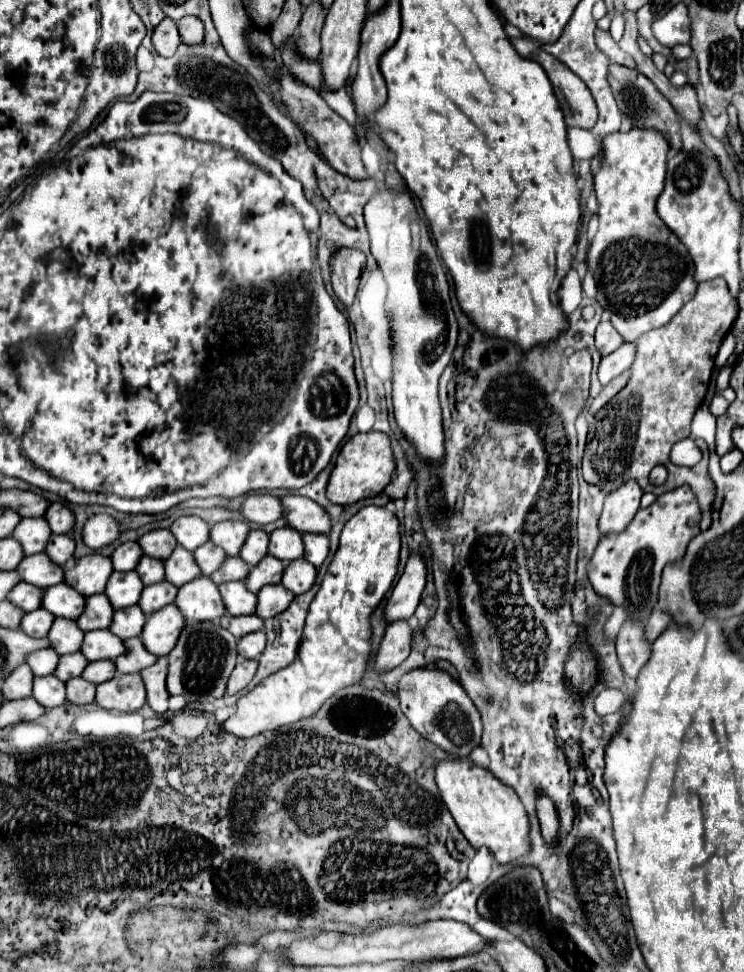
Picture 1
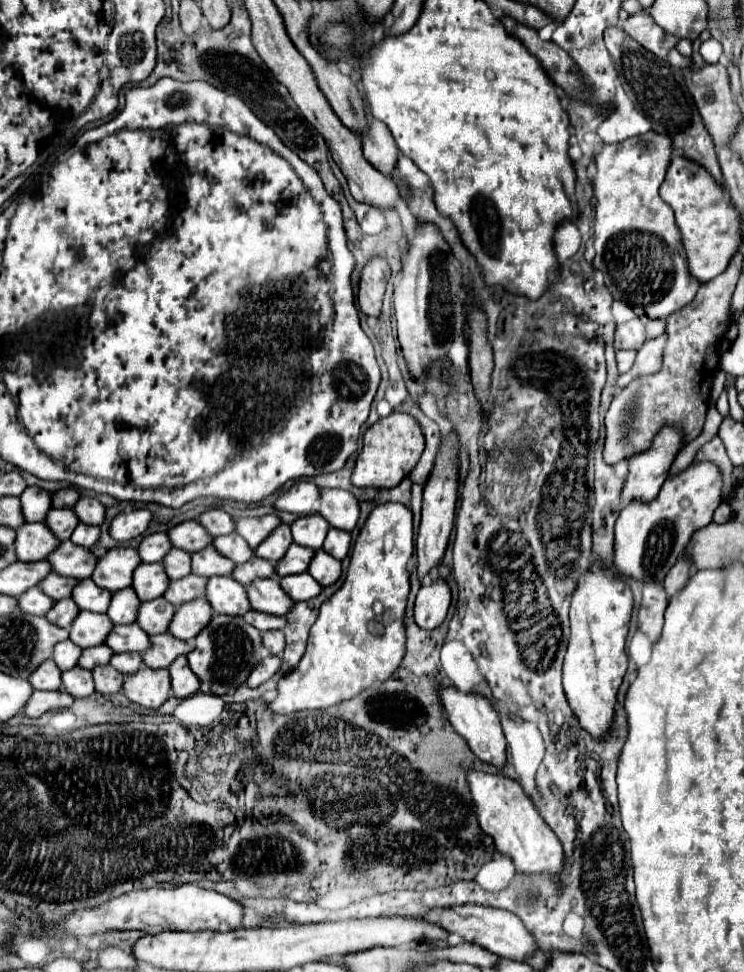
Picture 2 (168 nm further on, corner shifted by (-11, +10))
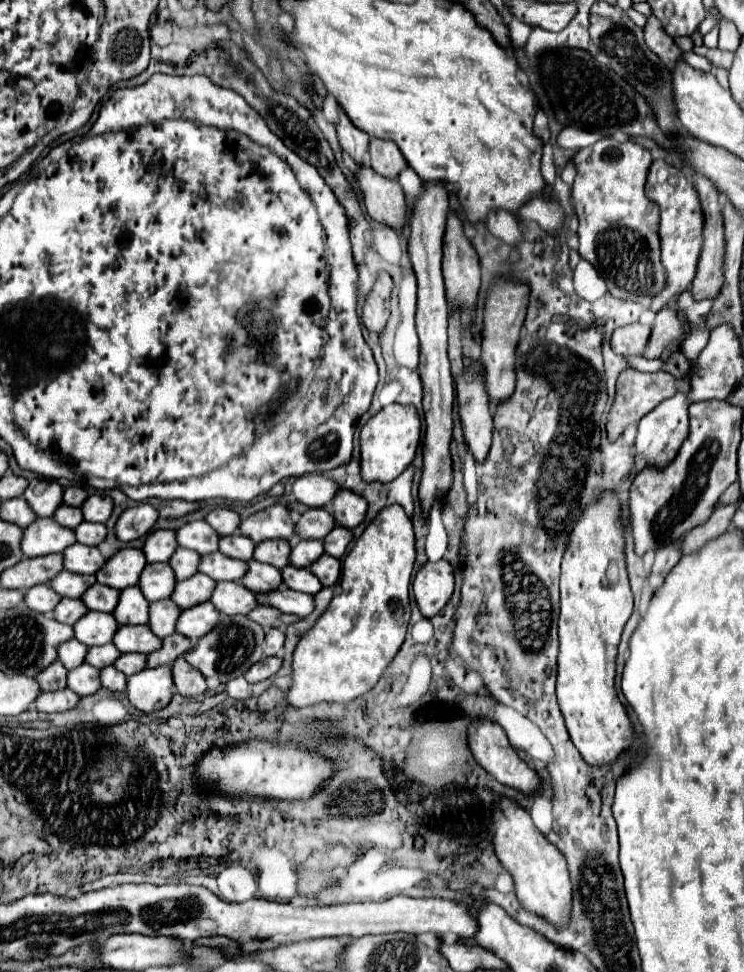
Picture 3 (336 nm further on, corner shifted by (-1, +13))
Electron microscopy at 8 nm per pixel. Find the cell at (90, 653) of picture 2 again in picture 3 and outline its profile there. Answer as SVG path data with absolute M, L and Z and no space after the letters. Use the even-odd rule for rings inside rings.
M108 643L108 645L100 645L100 647L90 647L88 655L86 655L86 663L98 667L98 669L104 669L108 665L114 665L114 661L120 657L122 653L116 649L114 643Z

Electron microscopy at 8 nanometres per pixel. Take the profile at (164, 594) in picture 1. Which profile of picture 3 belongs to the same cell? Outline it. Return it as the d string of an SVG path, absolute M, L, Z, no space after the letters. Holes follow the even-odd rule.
M198 573L194 575L192 579L186 579L186 581L178 581L176 583L176 589L172 593L172 601L186 609L186 607L194 607L198 603L204 603L204 601L210 601L210 595L216 587L216 581L210 579L208 575L204 573Z

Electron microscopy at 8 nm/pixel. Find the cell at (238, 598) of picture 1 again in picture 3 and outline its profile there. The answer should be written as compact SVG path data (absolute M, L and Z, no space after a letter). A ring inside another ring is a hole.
M280 587L272 593L256 595L258 603L262 605L272 605L278 607L282 613L294 613L298 617L308 617L314 611L314 595L308 593L296 593L288 587Z

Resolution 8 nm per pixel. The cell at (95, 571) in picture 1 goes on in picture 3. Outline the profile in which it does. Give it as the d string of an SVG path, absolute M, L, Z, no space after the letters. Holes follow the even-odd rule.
M122 549L118 555L114 555L102 571L96 573L98 583L124 589L138 585L140 571L146 567L144 553L140 549Z

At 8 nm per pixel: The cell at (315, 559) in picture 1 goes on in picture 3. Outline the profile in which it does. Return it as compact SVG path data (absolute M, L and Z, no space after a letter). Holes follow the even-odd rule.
M336 525L334 531L330 531L330 533L324 537L324 549L326 549L328 555L340 559L340 557L346 553L346 547L348 547L350 541L352 541L352 531L346 529L346 527Z

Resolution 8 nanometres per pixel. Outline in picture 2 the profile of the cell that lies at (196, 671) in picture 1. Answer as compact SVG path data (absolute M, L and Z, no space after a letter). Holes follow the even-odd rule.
M214 616L208 626L194 638L196 648L188 654L190 670L202 684L202 690L210 690L216 696L224 696L232 686L246 682L250 670L262 660L260 632L246 624L240 616Z

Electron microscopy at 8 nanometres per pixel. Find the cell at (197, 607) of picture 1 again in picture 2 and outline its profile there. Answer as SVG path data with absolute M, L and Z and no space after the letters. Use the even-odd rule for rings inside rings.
M230 576L208 578L204 596L210 602L214 614L244 616L250 610L250 602L248 602L244 586Z

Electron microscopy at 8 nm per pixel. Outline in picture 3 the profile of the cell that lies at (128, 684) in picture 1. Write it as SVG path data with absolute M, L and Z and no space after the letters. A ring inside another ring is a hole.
M156 667L144 669L132 677L128 677L128 699L130 703L144 711L160 711L172 699L172 669L170 667Z

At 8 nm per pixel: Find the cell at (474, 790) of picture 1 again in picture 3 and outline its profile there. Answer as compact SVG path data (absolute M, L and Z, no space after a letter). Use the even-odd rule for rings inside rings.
M500 799L492 809L492 833L496 855L514 879L516 895L522 907L556 927L568 925L572 911L572 883L568 877L566 859L536 829L534 821L530 819L530 813L518 803L512 803L510 799Z

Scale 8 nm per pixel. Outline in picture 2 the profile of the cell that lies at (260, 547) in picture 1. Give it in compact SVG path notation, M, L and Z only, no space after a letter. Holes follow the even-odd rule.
M282 524L278 526L278 530L274 530L274 534L270 534L270 538L266 538L266 542L262 542L262 546L258 546L258 550L254 550L254 554L264 560L280 560L290 544L290 528L288 524Z

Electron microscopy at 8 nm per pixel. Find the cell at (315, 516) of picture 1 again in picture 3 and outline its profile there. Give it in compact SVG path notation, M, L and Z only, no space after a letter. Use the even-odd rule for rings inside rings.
M340 491L332 499L332 515L338 525L354 529L358 527L368 511L368 501L362 495L356 495L354 491Z

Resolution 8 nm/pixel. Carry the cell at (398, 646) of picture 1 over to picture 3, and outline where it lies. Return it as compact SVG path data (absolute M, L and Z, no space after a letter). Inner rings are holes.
M446 559L424 563L412 583L416 603L424 617L434 617L454 593L454 569Z

